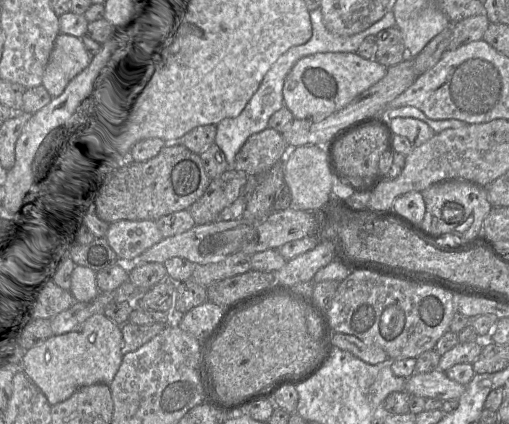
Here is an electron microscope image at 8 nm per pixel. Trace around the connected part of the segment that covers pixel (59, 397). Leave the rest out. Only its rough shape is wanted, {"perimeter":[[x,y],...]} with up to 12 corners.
{"perimeter":[[97,313],[25,351],[51,406],[110,385],[121,325]]}

